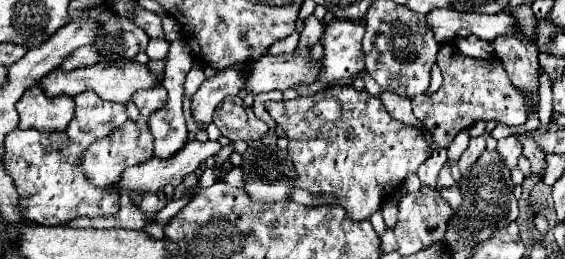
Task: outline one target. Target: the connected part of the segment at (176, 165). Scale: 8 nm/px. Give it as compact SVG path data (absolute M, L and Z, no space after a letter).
M191 139L175 157L171 157L171 159L157 159L157 157L153 157L151 161L147 161L147 163L141 163L141 165L135 165L135 167L131 167L131 169L125 169L123 173L121 173L121 181L117 183L119 187L123 187L127 193L131 193L131 191L137 191L137 193L141 193L141 195L145 195L145 193L157 193L157 191L161 191L165 185L173 185L173 187L177 187L189 173L193 173L203 161L207 161L209 157L213 157L213 155L217 155L217 151L221 149L221 145L219 145L219 141L205 141L205 143L201 143L201 141L197 141L197 139Z

